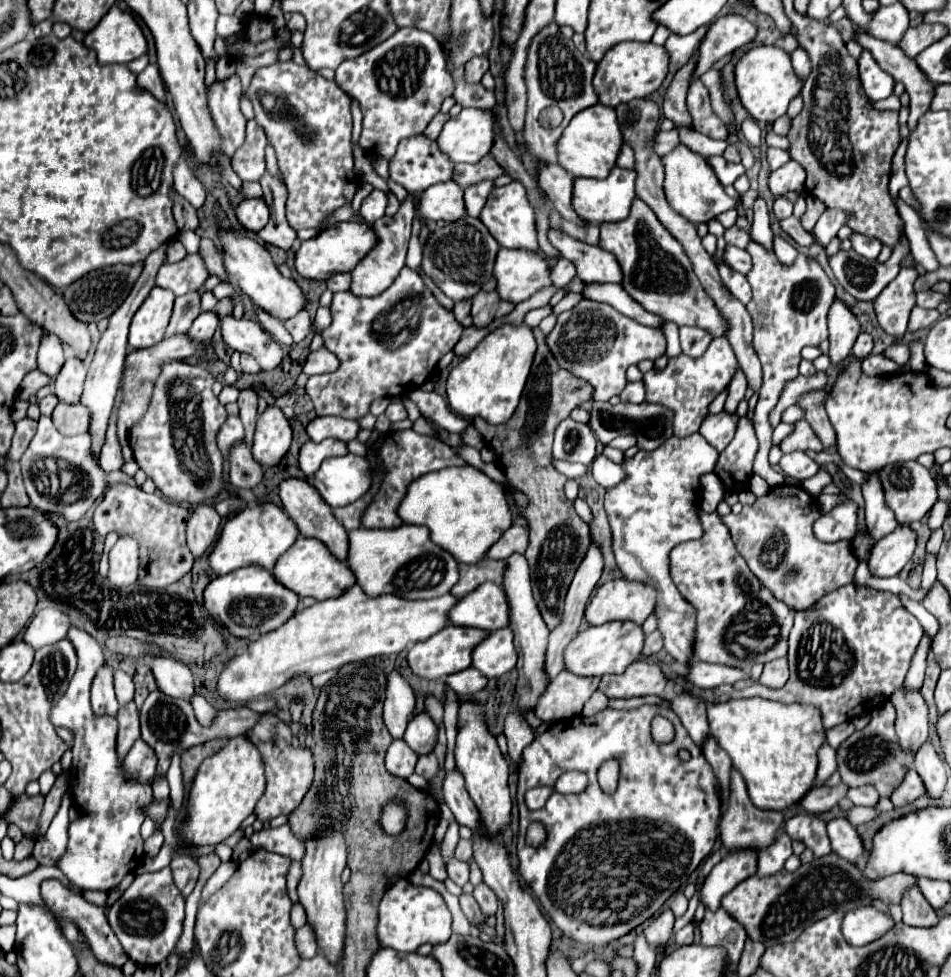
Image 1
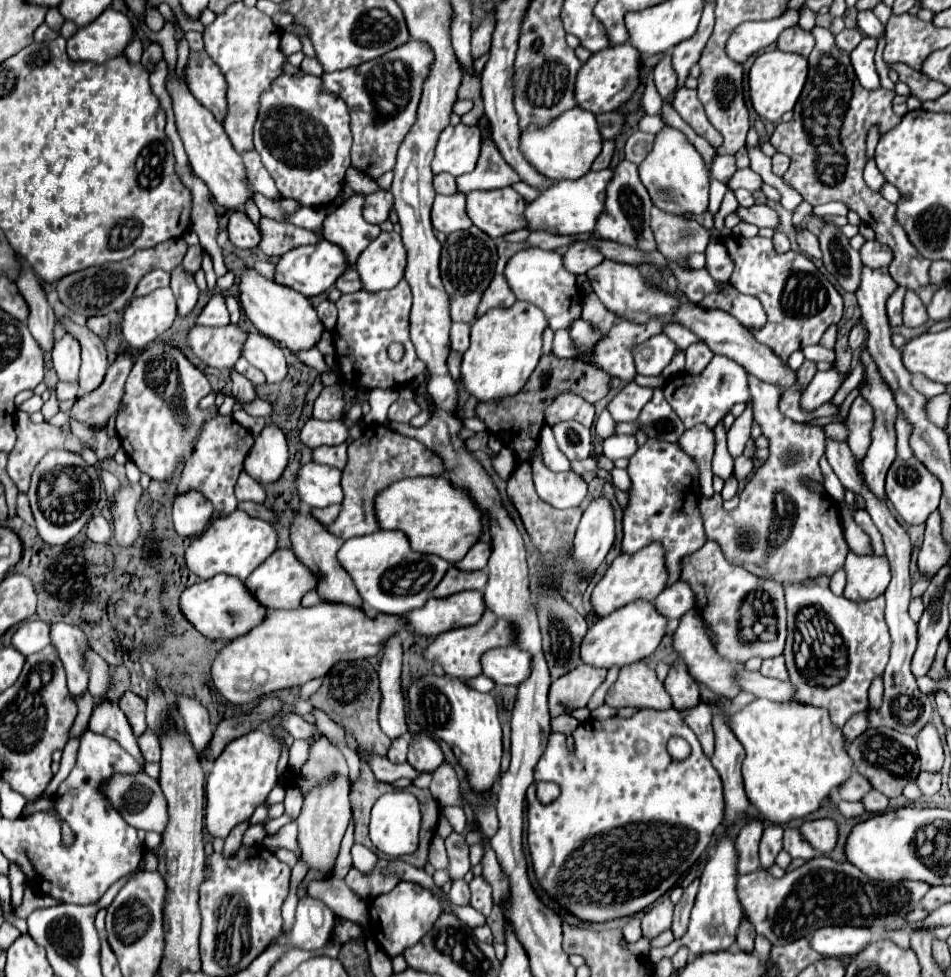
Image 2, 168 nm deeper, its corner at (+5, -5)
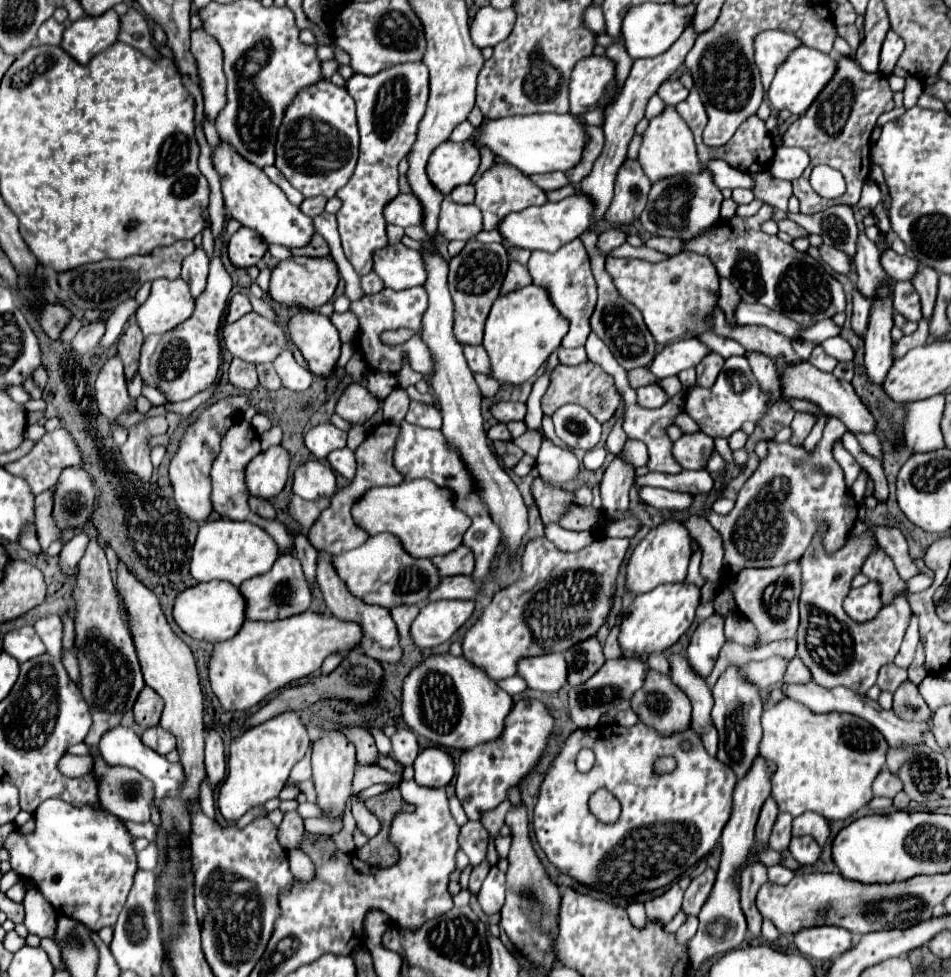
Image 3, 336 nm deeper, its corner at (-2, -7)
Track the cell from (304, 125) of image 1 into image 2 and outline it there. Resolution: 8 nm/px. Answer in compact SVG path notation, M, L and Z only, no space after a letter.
M299 72L295 76L281 74L269 92L261 96L259 118L255 124L255 150L261 156L261 162L273 176L279 192L285 198L293 198L303 206L327 206L333 202L343 188L345 172L351 166L349 150L353 143L349 130L349 110L337 94L321 90L321 78Z

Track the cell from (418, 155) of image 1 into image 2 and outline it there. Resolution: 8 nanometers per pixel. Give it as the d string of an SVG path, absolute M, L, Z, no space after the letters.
M437 174L433 178L433 186L435 186L435 192L437 194L455 194L457 192L457 184L455 184L455 178L451 174Z

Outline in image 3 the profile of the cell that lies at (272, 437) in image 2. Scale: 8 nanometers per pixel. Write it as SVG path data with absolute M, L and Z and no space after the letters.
M270 446L260 452L246 468L248 490L262 498L272 498L282 492L290 470L290 454L282 446Z

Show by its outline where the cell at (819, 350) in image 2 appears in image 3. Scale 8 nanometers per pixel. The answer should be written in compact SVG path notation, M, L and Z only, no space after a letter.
M840 336L830 338L830 340L824 340L820 346L824 348L824 352L826 352L828 356L832 356L832 358L836 358L836 360L848 360L848 362L850 362L850 360L854 358L852 346L850 346L844 338L840 338Z

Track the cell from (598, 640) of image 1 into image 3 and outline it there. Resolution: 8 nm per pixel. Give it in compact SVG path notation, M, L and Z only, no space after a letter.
M662 584L642 596L636 596L624 620L618 624L618 646L626 656L648 658L652 652L668 650L694 622L694 612L700 604L700 592L692 584Z

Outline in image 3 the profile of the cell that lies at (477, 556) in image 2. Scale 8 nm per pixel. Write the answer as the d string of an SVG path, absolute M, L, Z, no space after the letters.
M460 546L456 552L450 552L446 556L432 558L436 568L442 576L456 576L456 574L472 574L474 572L474 554L470 548Z

